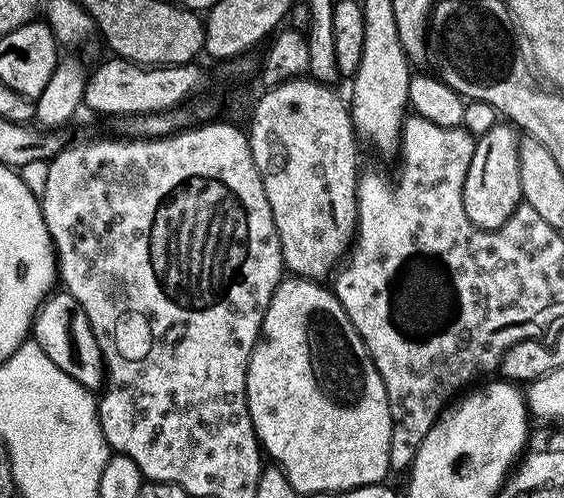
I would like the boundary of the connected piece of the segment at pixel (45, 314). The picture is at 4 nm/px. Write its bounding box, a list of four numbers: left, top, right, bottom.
[33,291,104,391]

